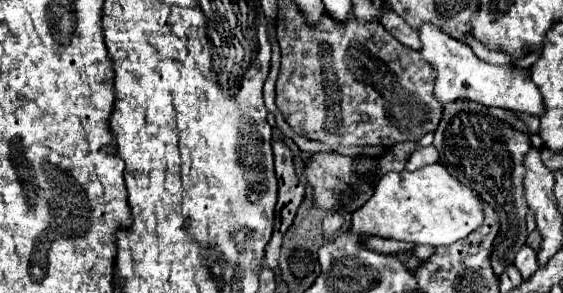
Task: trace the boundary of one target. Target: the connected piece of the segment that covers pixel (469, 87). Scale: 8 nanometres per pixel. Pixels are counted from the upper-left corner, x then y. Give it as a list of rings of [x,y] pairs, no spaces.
[[[423,24],[419,30],[421,50],[419,54],[435,68],[437,80],[435,80],[435,100],[445,106],[447,102],[453,102],[455,98],[467,96],[475,102],[481,102],[483,106],[499,106],[515,112],[525,112],[533,116],[543,114],[543,98],[539,88],[525,76],[523,70],[513,70],[509,66],[493,66],[483,60],[479,60],[473,50],[451,36],[447,36],[439,26],[435,24]]]

